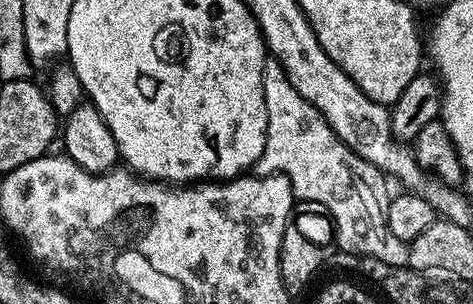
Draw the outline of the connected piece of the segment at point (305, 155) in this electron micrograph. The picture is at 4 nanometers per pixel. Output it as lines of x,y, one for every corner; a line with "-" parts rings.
265,57
262,84
268,123
266,124
266,148
256,161
255,173
260,176
285,174
292,185
293,195
301,203
313,202
323,206
332,218
334,242
341,251
376,258
385,264
407,265
407,243
401,242
398,236
394,236
394,232
390,232
389,204
392,194
388,192
387,184
389,183
385,175
366,160
362,160
362,156
358,156
345,142
342,142
332,131
328,121
318,112
318,108
314,108
314,104
310,104
305,98
298,96
298,92
294,92
294,84
290,84
282,64
278,64
276,58

